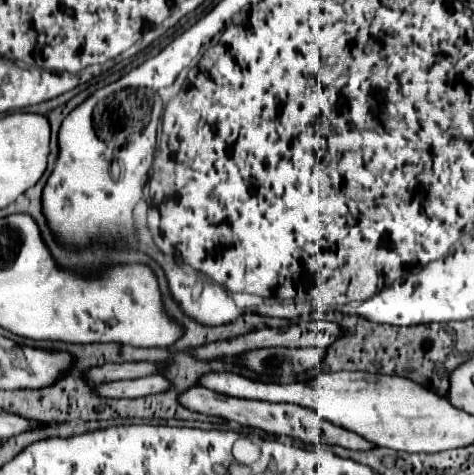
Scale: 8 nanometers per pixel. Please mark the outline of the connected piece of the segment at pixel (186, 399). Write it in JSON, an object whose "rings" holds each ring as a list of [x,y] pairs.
{"rings":[[[193,385],[189,389],[185,389],[179,395],[179,403],[189,409],[189,411],[197,411],[197,413],[205,413],[205,415],[215,415],[215,417],[223,417],[227,421],[235,421],[239,425],[247,425],[247,427],[257,427],[263,429],[267,433],[273,435],[287,435],[287,437],[295,437],[301,439],[305,443],[313,443],[313,445],[341,445],[345,449],[353,449],[353,451],[367,451],[373,449],[375,445],[365,441],[363,437],[341,429],[325,419],[319,419],[319,415],[315,415],[315,411],[299,407],[299,405],[291,405],[291,403],[259,403],[259,401],[249,401],[249,399],[237,399],[237,397],[229,397],[229,395],[221,395],[217,391],[209,391],[207,387],[201,385]]]}

